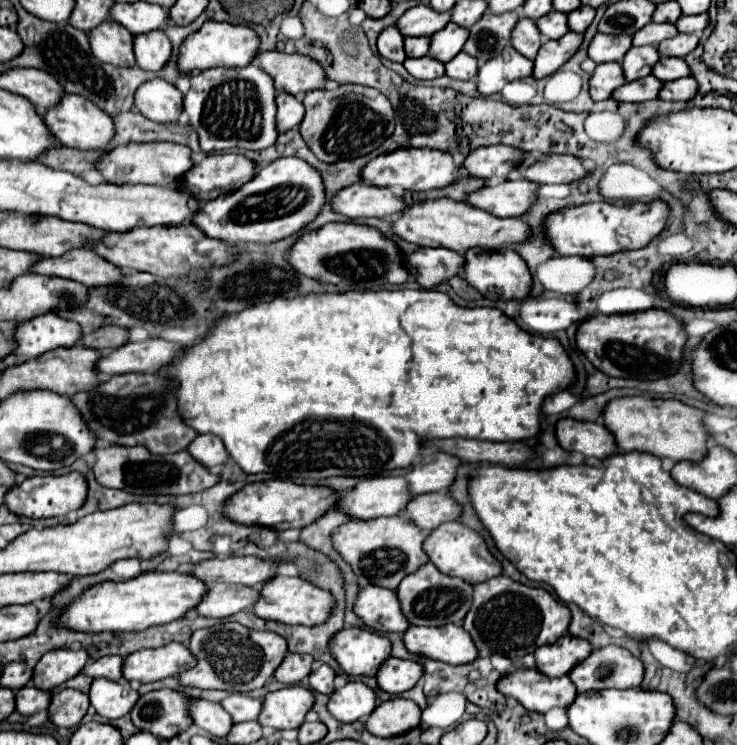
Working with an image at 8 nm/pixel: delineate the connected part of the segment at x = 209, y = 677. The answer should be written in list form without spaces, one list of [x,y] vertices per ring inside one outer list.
[[[224,622],[210,628],[196,630],[188,640],[188,648],[198,658],[198,664],[190,672],[182,672],[178,678],[184,686],[230,690],[230,692],[250,692],[262,688],[282,664],[288,644],[276,632],[250,630],[238,622]]]

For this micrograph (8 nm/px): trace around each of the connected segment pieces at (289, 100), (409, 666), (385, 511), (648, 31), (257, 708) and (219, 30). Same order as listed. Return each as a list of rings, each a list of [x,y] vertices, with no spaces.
[[[278,92],[276,104],[278,104],[278,114],[276,114],[278,132],[288,132],[288,130],[300,126],[302,118],[304,118],[304,104],[296,96],[292,96],[288,92]]]
[[[388,658],[380,672],[376,674],[378,686],[390,694],[402,694],[416,686],[416,682],[422,678],[424,668],[414,660],[400,660],[400,658]]]
[[[368,478],[362,480],[350,494],[342,496],[338,510],[344,510],[360,520],[396,516],[406,510],[410,498],[412,494],[404,478]]]
[[[648,24],[648,28],[642,28],[634,36],[634,46],[648,46],[648,44],[660,44],[662,40],[674,38],[678,34],[678,28],[674,24]]]
[[[232,694],[222,700],[222,708],[234,718],[234,722],[256,720],[262,712],[262,698],[248,698],[244,694]]]
[[[208,20],[196,34],[188,36],[180,46],[178,56],[178,68],[182,72],[192,70],[208,70],[212,66],[224,66],[224,68],[242,68],[248,66],[256,54],[258,54],[260,38],[258,34],[246,26],[246,24],[228,24],[228,22],[214,22]]]

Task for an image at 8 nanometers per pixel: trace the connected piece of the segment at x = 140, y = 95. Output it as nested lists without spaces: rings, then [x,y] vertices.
[[[160,78],[142,84],[136,90],[136,108],[154,122],[178,122],[182,114],[182,100],[184,94],[170,82]]]

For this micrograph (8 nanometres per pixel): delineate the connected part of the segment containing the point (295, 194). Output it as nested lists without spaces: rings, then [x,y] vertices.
[[[278,158],[264,166],[248,184],[232,194],[218,196],[212,202],[204,202],[200,216],[192,222],[210,238],[238,242],[278,242],[316,220],[326,202],[326,190],[322,174],[300,158]]]

